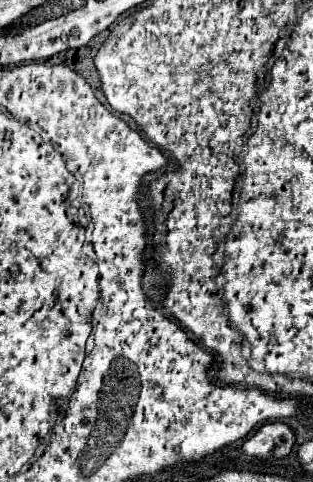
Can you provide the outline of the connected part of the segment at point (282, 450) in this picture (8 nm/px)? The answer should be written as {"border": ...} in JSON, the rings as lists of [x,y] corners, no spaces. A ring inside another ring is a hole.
{"border":[[[266,423],[262,425],[246,443],[242,445],[242,451],[252,457],[262,457],[262,459],[276,459],[276,457],[286,457],[292,453],[296,443],[294,431],[282,423]]]}

